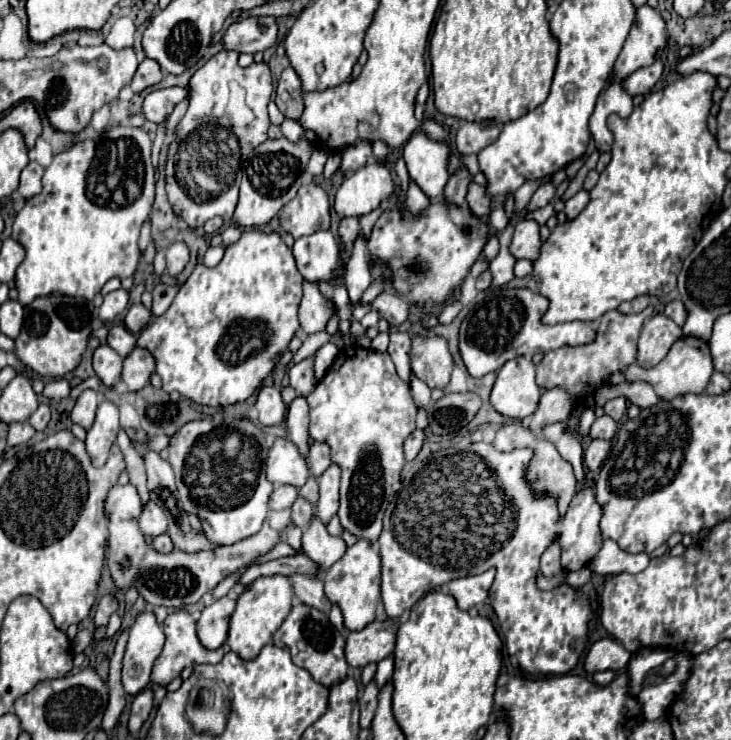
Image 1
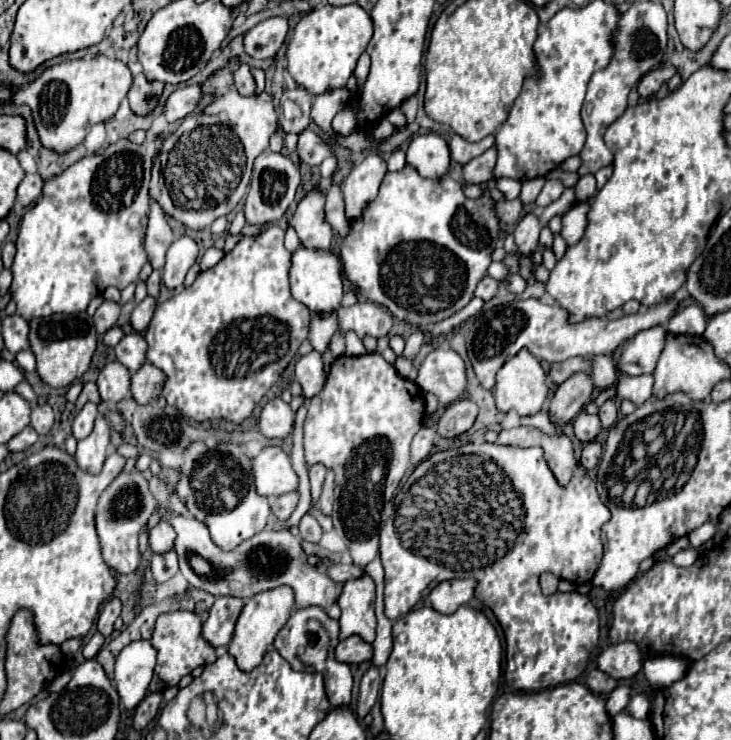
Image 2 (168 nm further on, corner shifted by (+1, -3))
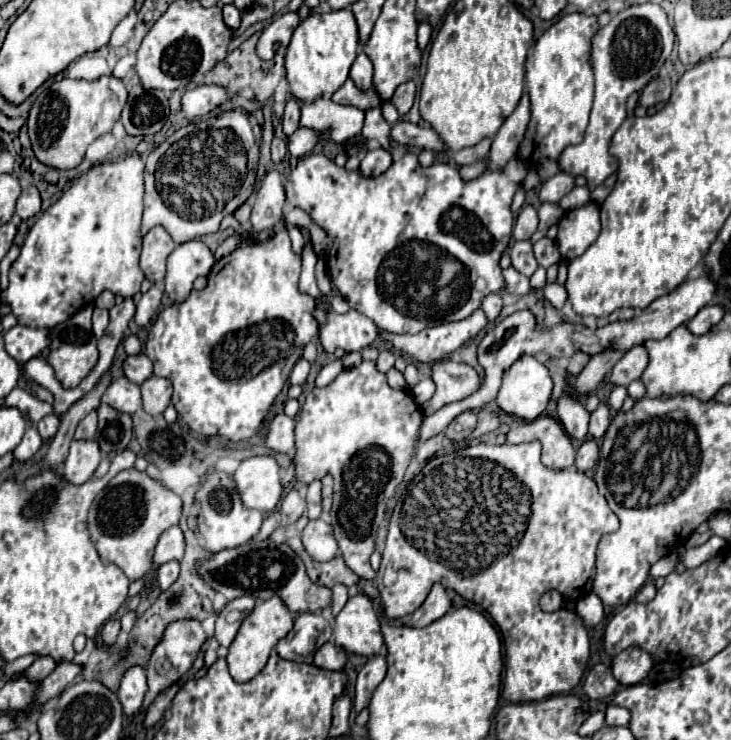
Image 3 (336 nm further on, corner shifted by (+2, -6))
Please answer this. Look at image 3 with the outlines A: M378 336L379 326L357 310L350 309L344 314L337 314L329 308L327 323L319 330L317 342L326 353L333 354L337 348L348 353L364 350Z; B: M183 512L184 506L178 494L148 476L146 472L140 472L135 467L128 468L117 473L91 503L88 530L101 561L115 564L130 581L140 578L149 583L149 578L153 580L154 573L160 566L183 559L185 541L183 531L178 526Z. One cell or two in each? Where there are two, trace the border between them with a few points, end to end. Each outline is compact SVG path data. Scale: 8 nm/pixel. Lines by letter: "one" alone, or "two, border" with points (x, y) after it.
A: one
B: two, border (177, 525), (171, 525), (166, 529), (154, 545), (151, 556), (151, 569), (154, 572)

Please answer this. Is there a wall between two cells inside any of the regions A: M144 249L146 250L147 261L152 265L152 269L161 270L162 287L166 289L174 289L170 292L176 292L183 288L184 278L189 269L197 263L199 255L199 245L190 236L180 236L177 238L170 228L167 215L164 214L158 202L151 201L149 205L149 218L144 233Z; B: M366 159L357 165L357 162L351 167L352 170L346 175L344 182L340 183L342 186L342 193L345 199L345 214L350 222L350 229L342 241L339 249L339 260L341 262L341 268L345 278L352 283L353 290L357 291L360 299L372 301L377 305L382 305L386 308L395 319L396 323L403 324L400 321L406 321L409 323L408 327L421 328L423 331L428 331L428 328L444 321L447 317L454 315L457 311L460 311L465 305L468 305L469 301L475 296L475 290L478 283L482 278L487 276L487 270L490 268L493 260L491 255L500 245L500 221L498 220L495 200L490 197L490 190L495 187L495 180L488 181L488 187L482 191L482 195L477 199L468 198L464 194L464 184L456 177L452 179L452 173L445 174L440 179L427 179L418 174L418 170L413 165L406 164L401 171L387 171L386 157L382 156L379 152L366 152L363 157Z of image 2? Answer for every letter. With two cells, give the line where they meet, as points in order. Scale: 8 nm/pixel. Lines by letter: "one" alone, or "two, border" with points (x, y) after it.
A: two, border (176, 237), (165, 253), (161, 270)
B: two, border (387, 171), (381, 180), (375, 196), (357, 216), (348, 221)

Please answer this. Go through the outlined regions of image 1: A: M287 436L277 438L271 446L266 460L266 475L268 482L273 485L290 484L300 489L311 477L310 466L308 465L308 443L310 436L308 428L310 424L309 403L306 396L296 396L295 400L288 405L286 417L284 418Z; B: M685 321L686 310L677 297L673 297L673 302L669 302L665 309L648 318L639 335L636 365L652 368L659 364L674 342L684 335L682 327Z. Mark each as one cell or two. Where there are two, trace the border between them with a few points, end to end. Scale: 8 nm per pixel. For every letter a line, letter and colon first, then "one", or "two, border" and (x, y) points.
A: two, border (288, 436), (298, 447), (306, 458)
B: two, border (662, 311), (671, 320), (681, 327)

